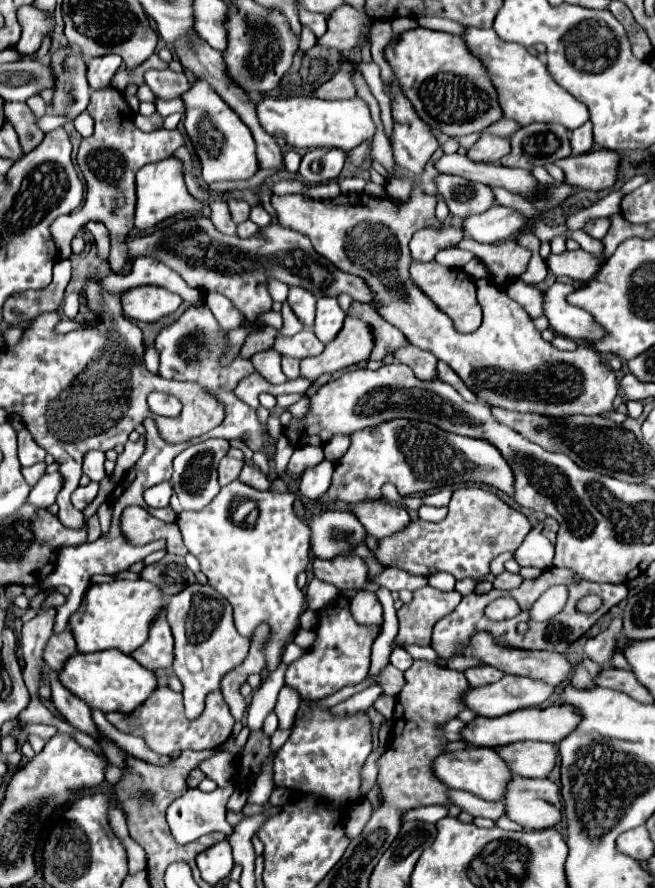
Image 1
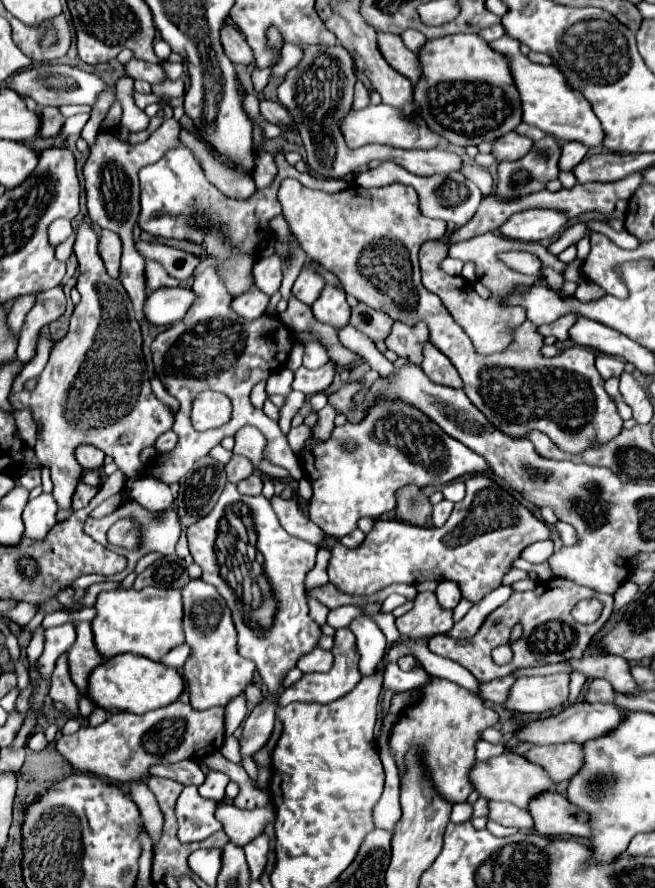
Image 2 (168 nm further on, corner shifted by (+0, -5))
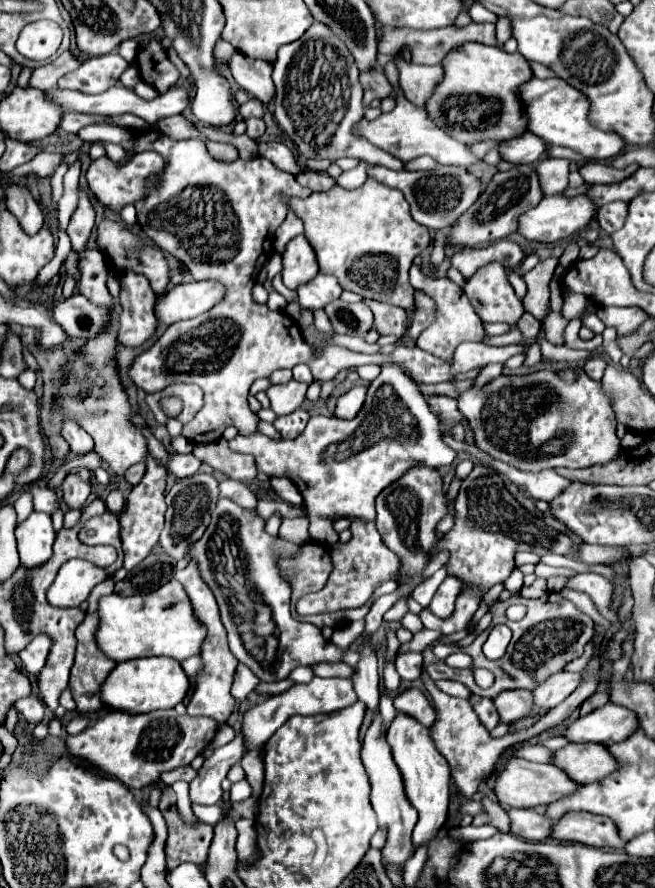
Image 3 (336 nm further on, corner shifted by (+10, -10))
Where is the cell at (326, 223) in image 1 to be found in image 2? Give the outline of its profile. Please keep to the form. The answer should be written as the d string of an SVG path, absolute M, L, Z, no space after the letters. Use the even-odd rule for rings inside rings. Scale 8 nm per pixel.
M292 178L280 184L278 200L282 204L284 218L310 260L318 262L328 272L332 272L342 284L342 288L356 300L386 312L388 316L392 316L392 320L402 320L406 324L426 320L434 346L442 350L460 372L466 396L502 434L512 438L526 438L530 432L538 430L544 432L560 450L574 454L584 452L586 448L598 444L606 444L620 434L622 418L616 410L616 404L604 390L604 378L598 374L594 366L596 354L592 350L574 346L564 350L560 356L544 358L540 354L542 336L536 332L536 326L532 326L526 320L522 328L518 328L518 332L514 334L514 340L508 350L492 356L478 356L474 352L474 346L466 338L464 330L454 322L450 312L444 308L442 300L436 294L428 292L420 280L418 250L426 240L442 238L446 232L446 222L422 216L418 210L418 194L414 192L414 188L406 188L404 184L390 184L384 188L370 189L358 187L350 186L342 192L328 194L320 190L310 190Z

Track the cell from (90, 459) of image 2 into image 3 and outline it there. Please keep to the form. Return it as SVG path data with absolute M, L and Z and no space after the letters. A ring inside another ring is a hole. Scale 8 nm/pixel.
M64 421L62 425L62 437L68 441L70 451L76 455L86 455L94 451L92 437L78 425L78 421Z

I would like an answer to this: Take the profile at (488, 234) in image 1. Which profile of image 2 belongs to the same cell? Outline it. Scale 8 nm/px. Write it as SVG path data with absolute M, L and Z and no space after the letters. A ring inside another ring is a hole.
M530 208L510 216L510 220L500 228L506 238L540 242L552 238L568 226L568 216L554 208Z

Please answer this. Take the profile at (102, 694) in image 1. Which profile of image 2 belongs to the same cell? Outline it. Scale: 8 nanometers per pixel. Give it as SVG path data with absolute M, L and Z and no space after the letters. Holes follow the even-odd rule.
M118 654L114 658L108 658L104 664L94 668L94 674L90 674L90 684L88 684L90 700L106 708L108 712L144 714L176 702L182 692L184 692L184 678L176 668L136 654Z

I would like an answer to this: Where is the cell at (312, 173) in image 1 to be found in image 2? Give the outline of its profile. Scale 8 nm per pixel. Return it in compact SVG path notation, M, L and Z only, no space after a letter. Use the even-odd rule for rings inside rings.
M340 44L324 46L302 46L302 60L288 70L284 82L278 86L278 100L294 118L294 130L302 136L306 148L306 162L310 168L322 178L342 178L344 174L352 174L354 168L368 164L370 160L392 160L398 166L406 168L418 176L442 174L460 170L462 160L458 154L448 150L400 150L384 144L366 144L360 148L348 148L342 136L342 118L352 110L354 102L354 84L356 84L356 70L354 60L348 50Z

